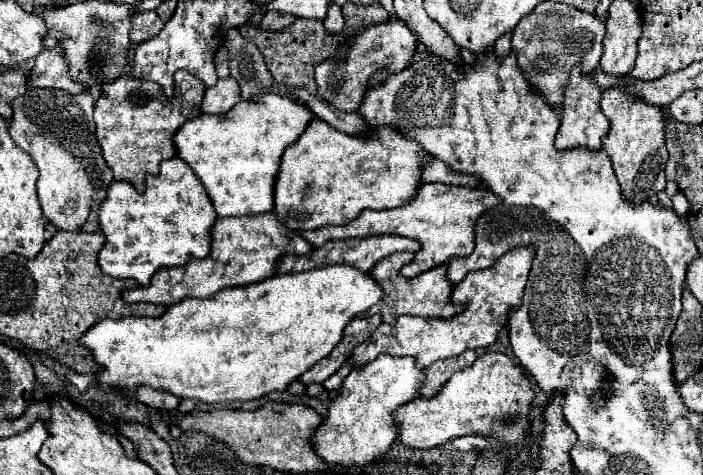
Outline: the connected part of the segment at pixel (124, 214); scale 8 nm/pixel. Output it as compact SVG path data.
M170 158L160 164L160 174L146 176L146 190L138 194L128 182L112 182L106 200L100 202L98 224L106 242L98 252L100 270L112 278L132 278L140 286L148 286L150 278L162 266L182 266L190 256L206 258L210 252L210 228L216 222L216 212L206 196L204 186L180 158Z

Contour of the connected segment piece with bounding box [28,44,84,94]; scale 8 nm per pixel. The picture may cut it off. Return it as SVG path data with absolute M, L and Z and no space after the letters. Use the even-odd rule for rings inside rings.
M56 44L56 48L44 48L40 52L30 70L28 86L62 88L70 94L84 92L84 88L80 88L80 84L76 84L76 80L72 80L70 76L70 68L64 64L64 52L60 52L60 44Z

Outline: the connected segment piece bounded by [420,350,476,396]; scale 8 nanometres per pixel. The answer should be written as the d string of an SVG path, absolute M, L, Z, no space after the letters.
M468 350L456 358L446 358L446 360L438 360L432 366L426 368L426 380L420 386L420 394L422 396L432 396L434 392L438 394L438 390L448 382L448 378L458 372L460 368L468 368L472 366L476 360L476 352Z

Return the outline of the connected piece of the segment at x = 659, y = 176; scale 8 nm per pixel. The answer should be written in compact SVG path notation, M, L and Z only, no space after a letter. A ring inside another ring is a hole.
M620 86L610 88L608 92L602 94L600 108L604 116L610 120L610 132L602 140L602 150L612 160L624 198L628 198L628 202L632 204L654 200L660 192L664 192L664 186L666 186L664 166L668 160L668 152L664 148L662 110L626 96Z

